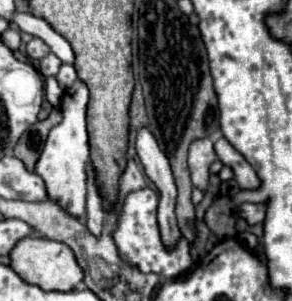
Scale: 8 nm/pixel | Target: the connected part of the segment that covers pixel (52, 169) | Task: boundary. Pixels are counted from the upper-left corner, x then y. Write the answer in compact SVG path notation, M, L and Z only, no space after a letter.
M75 81L63 97L61 113L63 121L55 125L47 137L45 149L41 153L41 159L37 161L35 173L39 173L47 185L47 193L51 201L57 201L65 211L71 215L81 217L85 213L85 165L89 161L89 139L87 139L87 127L85 127L85 111L87 111L87 85L83 81Z

